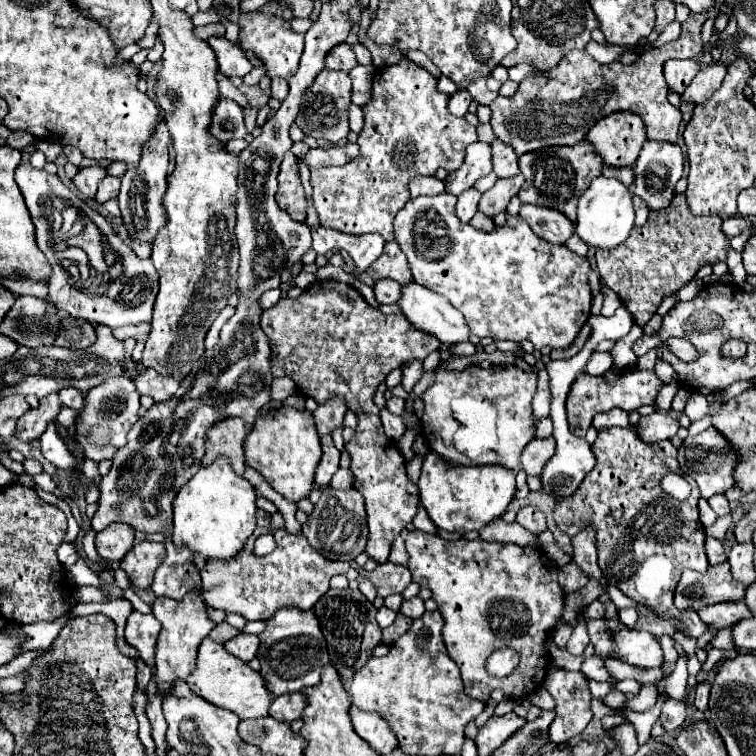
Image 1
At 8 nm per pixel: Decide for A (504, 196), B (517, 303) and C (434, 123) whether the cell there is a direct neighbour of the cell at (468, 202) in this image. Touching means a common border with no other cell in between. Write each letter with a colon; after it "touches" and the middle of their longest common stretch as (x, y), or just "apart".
A: touches (478, 202)
B: touches (456, 214)
C: apart

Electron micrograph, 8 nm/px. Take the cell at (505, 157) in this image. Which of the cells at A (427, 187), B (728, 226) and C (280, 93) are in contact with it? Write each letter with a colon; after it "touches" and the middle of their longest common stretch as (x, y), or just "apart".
A: apart
B: apart
C: apart

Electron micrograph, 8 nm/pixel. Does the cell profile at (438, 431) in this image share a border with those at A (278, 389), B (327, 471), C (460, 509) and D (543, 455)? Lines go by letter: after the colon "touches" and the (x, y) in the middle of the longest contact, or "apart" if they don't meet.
A: apart
B: apart
C: touches (471, 464)
D: touches (522, 451)

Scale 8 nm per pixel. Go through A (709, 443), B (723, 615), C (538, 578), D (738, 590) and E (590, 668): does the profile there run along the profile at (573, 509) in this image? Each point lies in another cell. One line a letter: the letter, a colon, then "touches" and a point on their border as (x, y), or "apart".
A: touches (678, 461)
B: touches (701, 618)
C: apart
D: touches (678, 583)
E: apart

